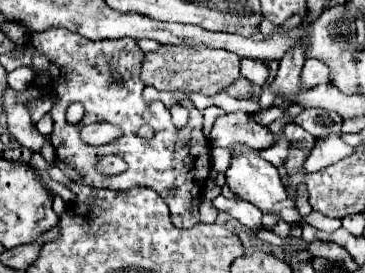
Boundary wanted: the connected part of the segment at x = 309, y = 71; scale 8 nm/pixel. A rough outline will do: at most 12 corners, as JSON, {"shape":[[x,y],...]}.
{"shape":[[307,59],[301,81],[305,87],[327,83],[329,65]]}

